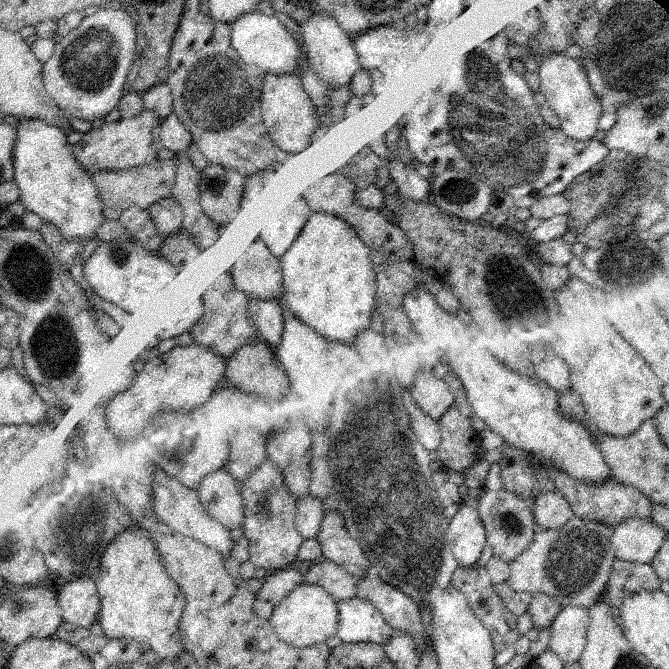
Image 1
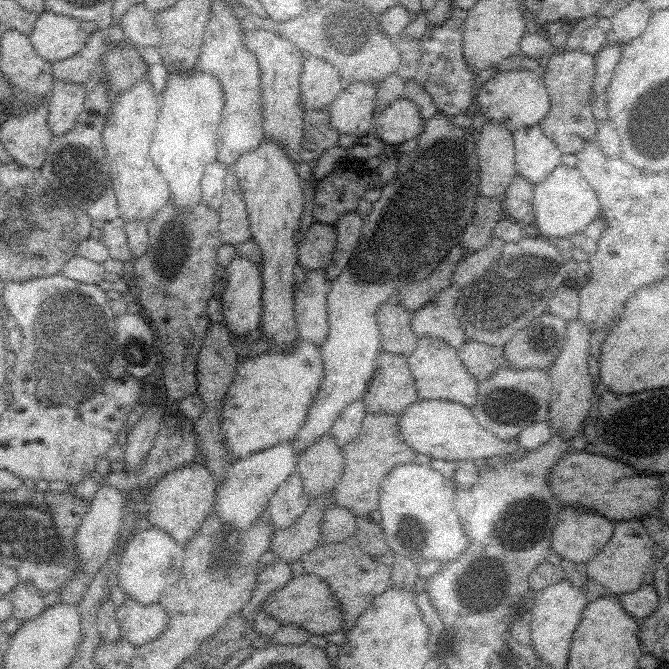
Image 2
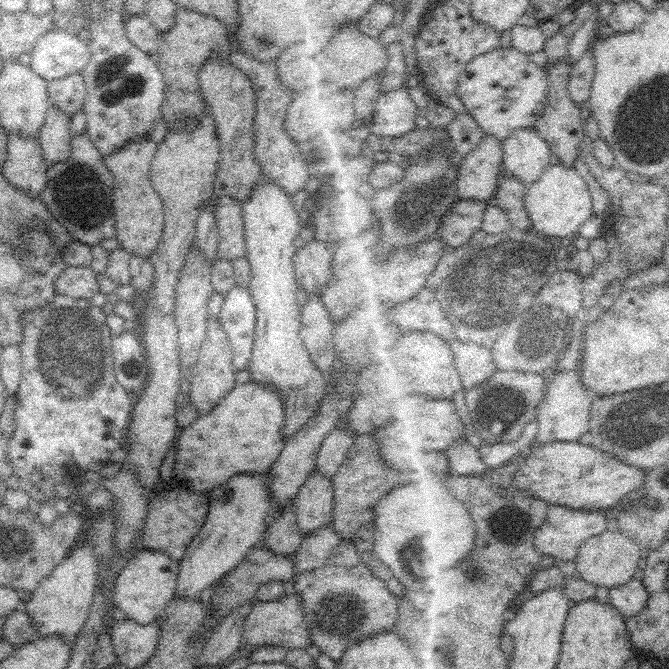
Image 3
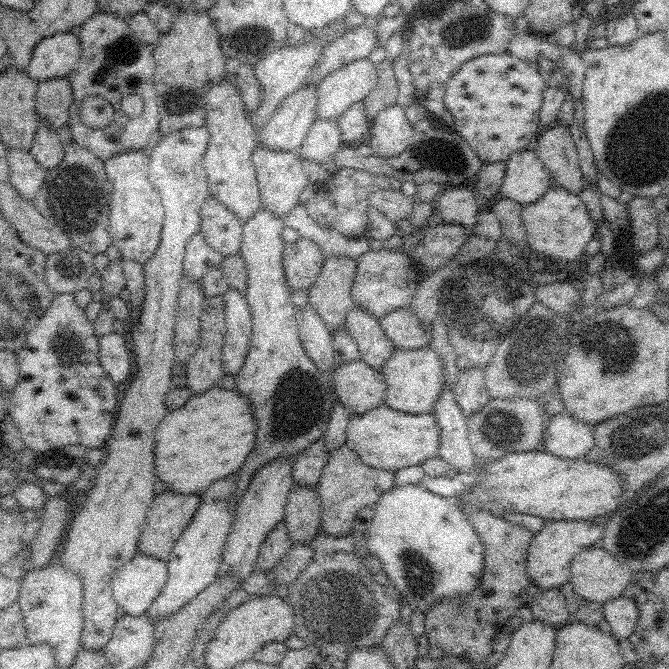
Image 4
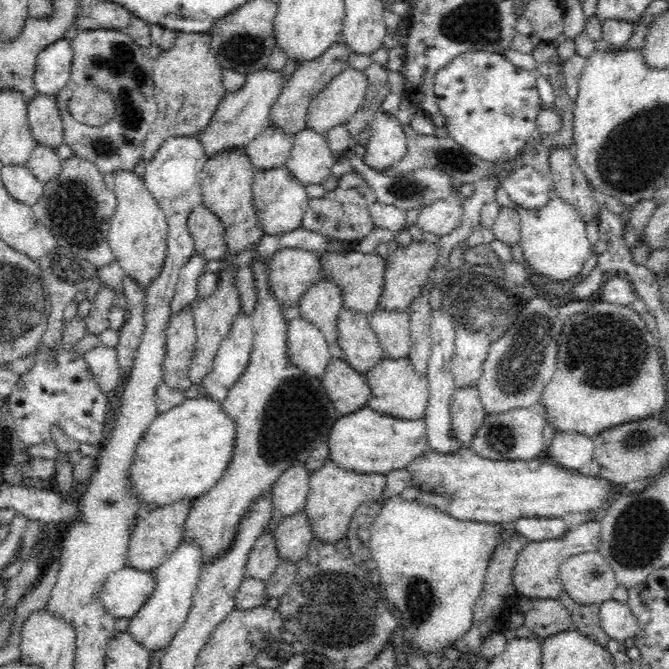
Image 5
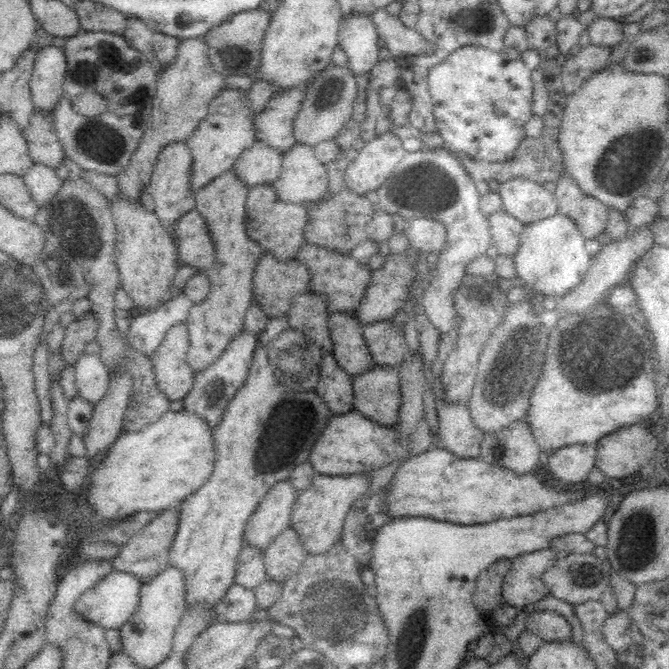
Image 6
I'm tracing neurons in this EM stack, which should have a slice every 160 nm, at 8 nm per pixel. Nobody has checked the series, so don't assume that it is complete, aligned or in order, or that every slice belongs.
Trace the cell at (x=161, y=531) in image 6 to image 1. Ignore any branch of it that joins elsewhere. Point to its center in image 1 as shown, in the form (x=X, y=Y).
(x=289, y=118)

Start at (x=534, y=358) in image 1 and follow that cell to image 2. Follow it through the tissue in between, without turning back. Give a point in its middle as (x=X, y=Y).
(x=213, y=184)

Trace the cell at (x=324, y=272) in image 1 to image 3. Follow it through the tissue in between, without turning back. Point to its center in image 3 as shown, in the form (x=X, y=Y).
(x=246, y=432)

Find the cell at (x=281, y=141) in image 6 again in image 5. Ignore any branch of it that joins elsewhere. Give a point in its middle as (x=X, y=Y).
(x=310, y=79)

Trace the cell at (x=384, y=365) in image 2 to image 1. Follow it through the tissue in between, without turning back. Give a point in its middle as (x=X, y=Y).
(x=256, y=369)

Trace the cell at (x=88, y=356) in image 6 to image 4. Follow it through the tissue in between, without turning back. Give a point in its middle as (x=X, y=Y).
(x=116, y=360)

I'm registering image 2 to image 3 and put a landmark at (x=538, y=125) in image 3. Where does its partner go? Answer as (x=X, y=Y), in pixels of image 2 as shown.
(x=540, y=135)

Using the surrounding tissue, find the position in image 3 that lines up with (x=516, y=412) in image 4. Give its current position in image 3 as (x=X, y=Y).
(x=514, y=402)

